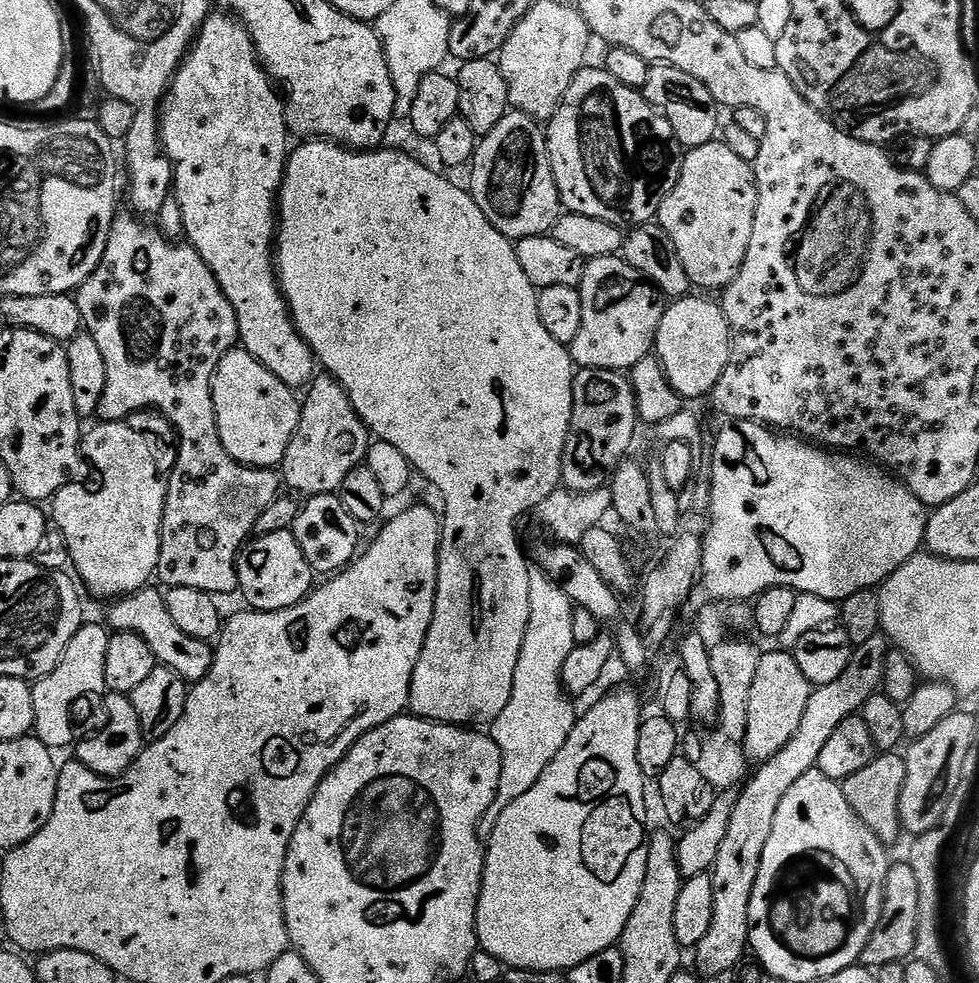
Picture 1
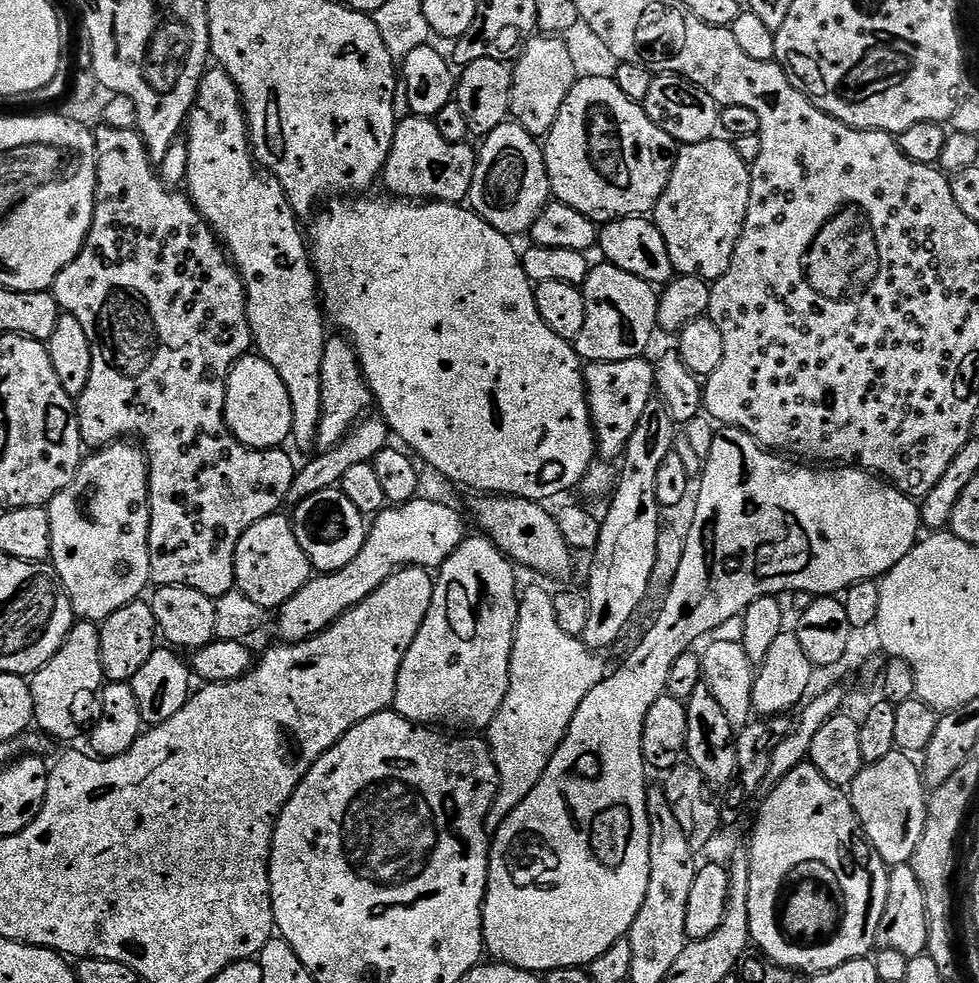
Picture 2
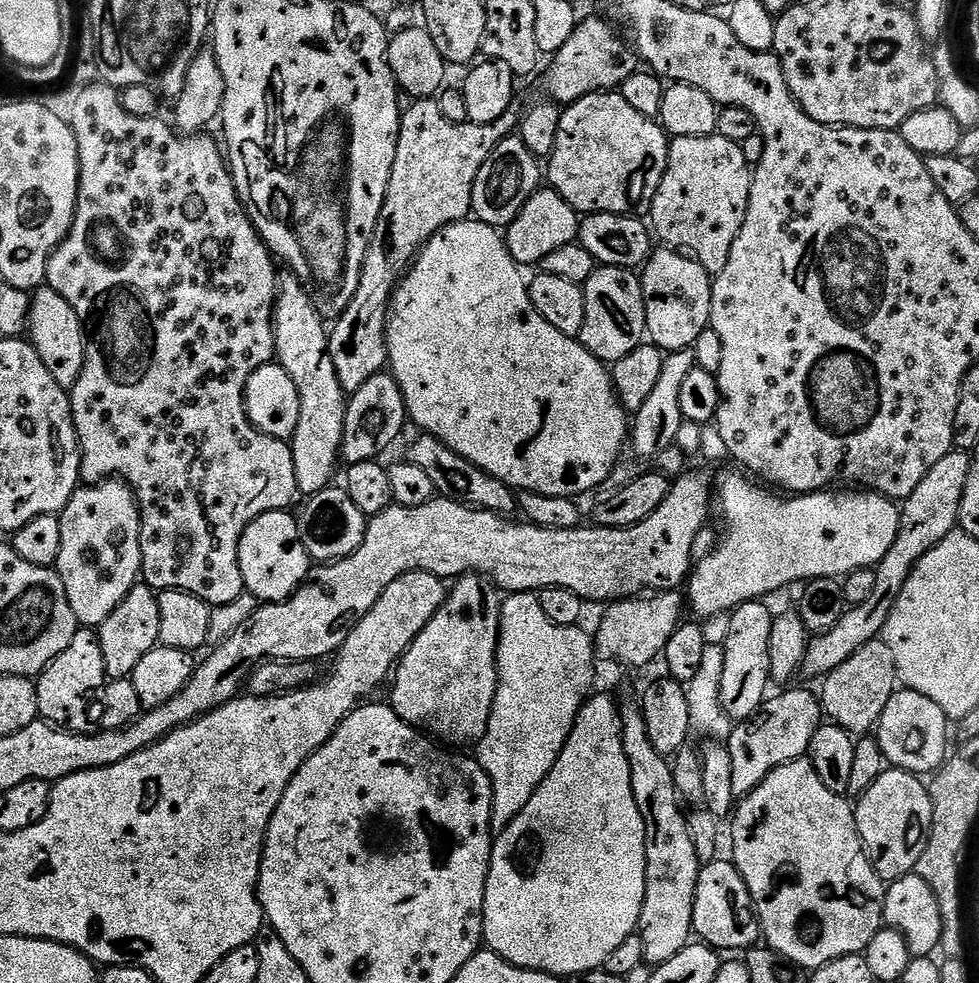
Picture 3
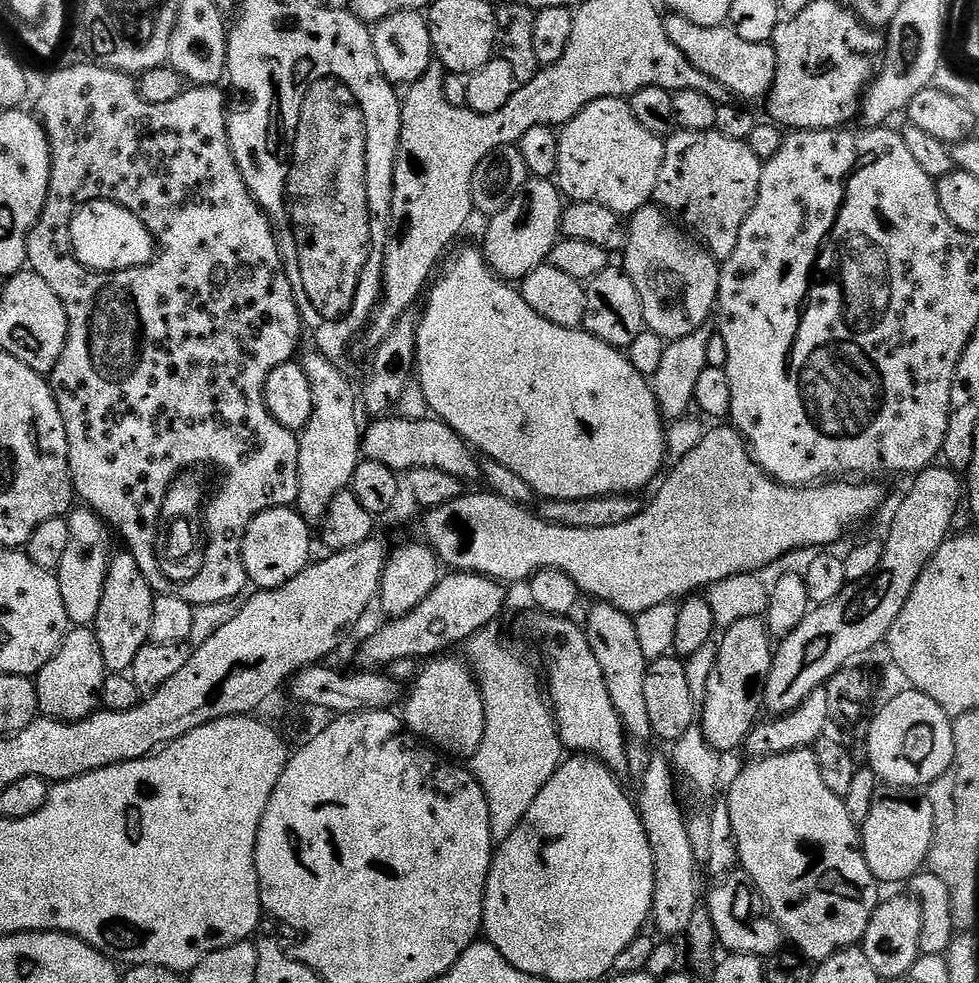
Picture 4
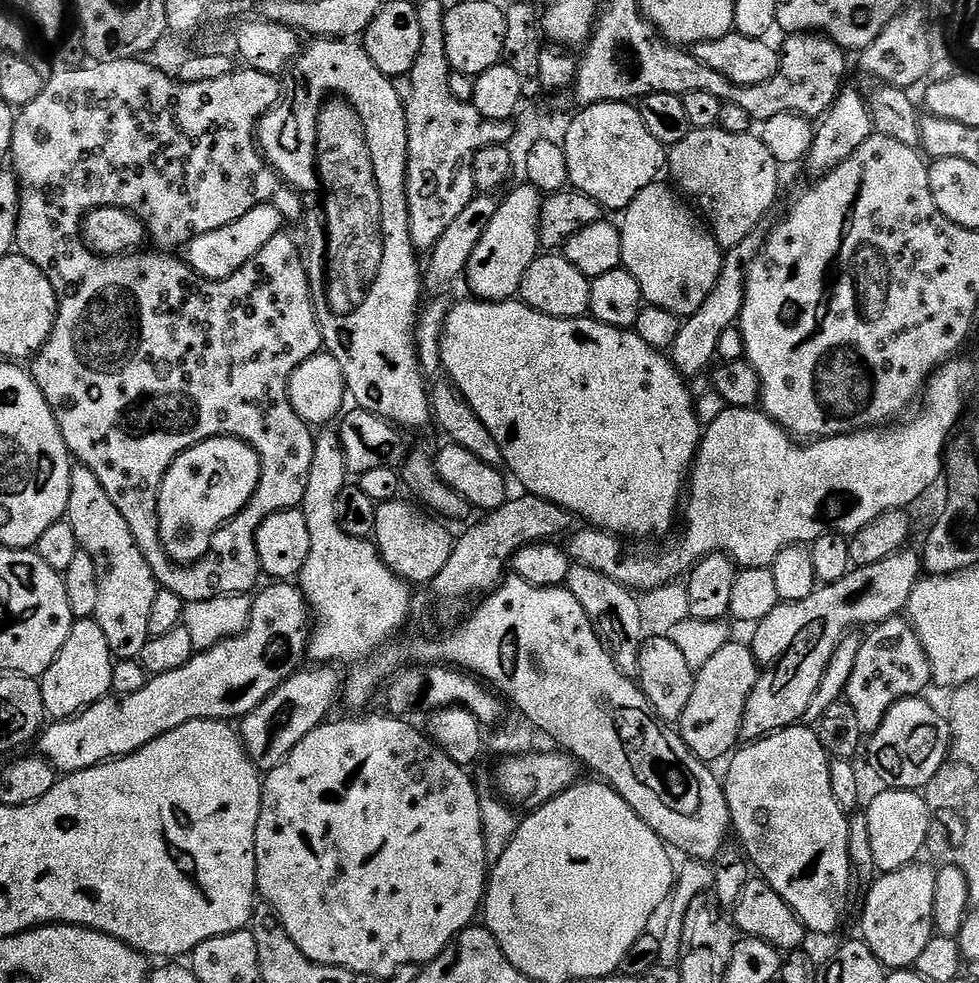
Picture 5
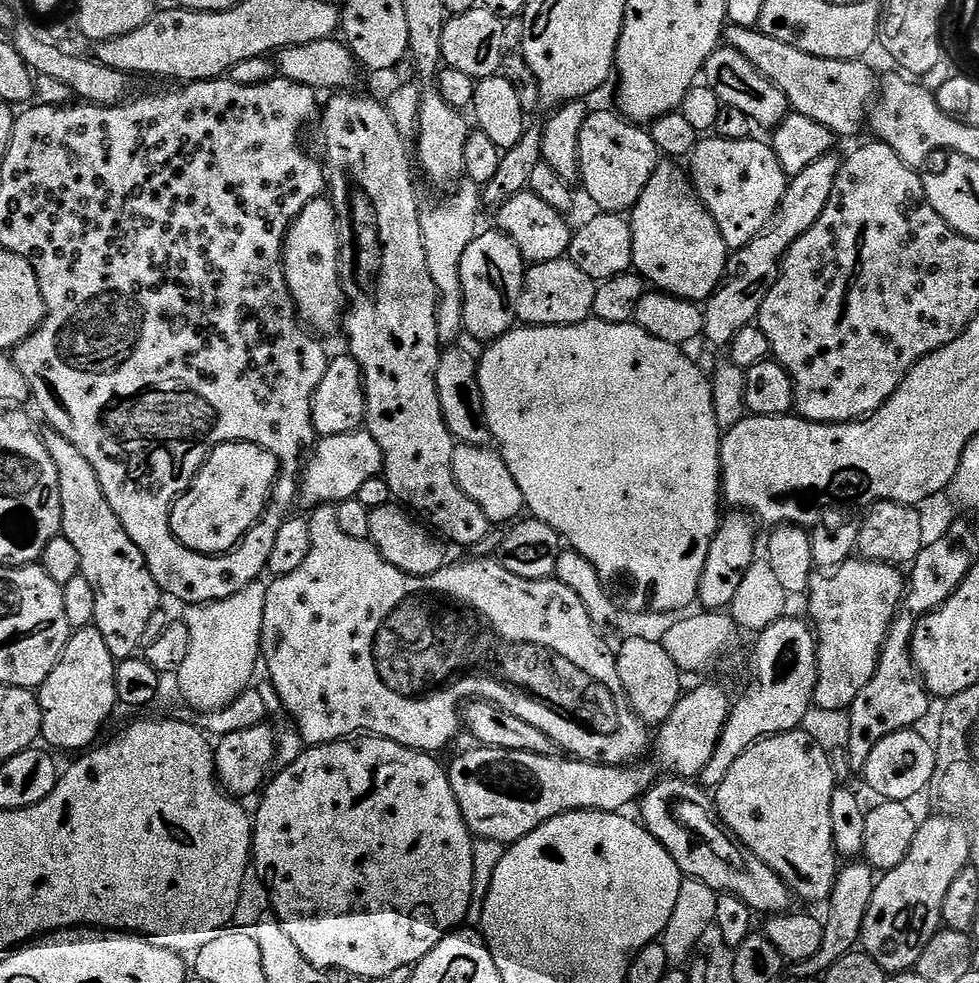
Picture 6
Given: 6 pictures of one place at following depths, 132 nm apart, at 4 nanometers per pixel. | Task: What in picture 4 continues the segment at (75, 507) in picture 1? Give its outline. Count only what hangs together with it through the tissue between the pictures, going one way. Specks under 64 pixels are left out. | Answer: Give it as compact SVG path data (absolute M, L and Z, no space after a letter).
M87 506L77 507L67 521L70 526L70 546L66 548L66 558L58 569L62 606L66 606L66 614L73 625L92 626L96 623L98 606L102 606L104 587L112 566L114 532L103 518Z

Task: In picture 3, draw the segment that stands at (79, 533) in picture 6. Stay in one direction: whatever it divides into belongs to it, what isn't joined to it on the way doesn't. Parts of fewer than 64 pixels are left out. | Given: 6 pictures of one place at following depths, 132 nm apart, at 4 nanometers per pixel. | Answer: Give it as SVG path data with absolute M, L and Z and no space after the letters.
M143 582L136 583L122 598L122 602L102 622L98 629L98 635L102 642L102 662L106 662L106 677L108 680L127 680L132 675L134 666L150 654L160 644L158 625L162 623L162 617L158 615L158 595L153 589Z

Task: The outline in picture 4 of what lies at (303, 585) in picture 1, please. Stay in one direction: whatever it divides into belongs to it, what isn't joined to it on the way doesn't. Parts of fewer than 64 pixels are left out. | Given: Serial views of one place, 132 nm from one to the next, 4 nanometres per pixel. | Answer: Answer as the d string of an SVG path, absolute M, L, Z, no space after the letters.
M295 507L267 508L250 522L244 535L244 565L249 581L257 589L281 588L308 567L312 556L312 532Z

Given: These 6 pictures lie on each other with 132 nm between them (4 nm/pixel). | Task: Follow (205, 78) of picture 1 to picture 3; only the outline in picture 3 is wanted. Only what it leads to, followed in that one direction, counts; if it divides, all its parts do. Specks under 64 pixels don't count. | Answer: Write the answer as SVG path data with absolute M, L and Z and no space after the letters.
M284 274L279 277L276 308L272 311L272 329L276 339L275 359L282 370L290 374L294 386L298 386L298 430L294 430L290 443L294 454L296 491L307 498L333 483L336 464L341 463L340 447L348 400L328 353L329 329L325 317L320 315L297 276Z

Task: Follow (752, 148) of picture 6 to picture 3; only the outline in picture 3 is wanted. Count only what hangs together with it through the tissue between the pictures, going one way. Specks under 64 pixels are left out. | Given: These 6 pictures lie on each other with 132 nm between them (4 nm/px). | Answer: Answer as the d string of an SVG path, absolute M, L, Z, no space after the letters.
M718 134L706 138L675 137L668 145L666 174L662 174L662 182L650 209L650 228L655 239L661 245L691 256L708 271L709 276L715 278L726 267L726 262L730 262L734 238L738 238L738 230L742 230L742 222L746 222L752 174L753 169L746 162L743 147L730 142L730 138L722 138Z

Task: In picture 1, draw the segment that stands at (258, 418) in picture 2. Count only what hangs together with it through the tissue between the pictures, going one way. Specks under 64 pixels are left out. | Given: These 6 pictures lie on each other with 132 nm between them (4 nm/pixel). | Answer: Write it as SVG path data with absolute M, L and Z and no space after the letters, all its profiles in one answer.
M237 346L218 362L218 370L212 379L212 397L214 398L214 410L218 422L218 434L222 438L222 446L226 446L226 454L234 458L240 464L251 468L275 469L283 465L286 446L290 446L290 438L298 430L300 421L301 401L293 389L286 386L262 362L255 360L243 347Z

